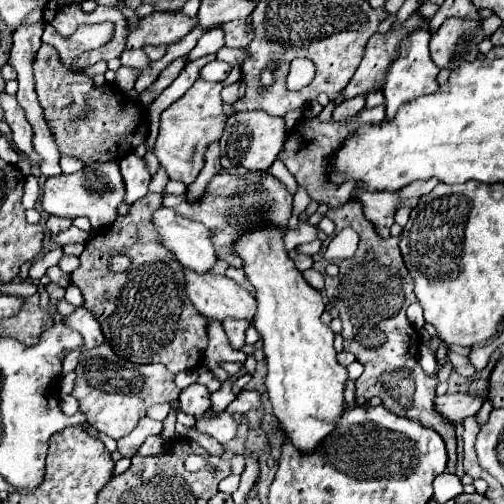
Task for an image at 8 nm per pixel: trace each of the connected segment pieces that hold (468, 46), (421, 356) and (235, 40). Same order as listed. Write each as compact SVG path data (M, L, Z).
M450 17L432 35L430 55L440 69L456 69L464 61L478 59L478 43L484 41L482 23L476 19Z
M420 347L420 353L418 353L418 363L422 365L424 373L428 375L436 375L438 373L438 363L436 363L436 357L430 353L428 347Z
M228 21L220 29L224 31L228 47L246 47L252 41L252 37L244 33L244 21Z

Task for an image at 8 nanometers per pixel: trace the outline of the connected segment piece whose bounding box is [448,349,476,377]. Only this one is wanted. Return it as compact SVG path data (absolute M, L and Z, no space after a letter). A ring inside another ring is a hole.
M448 349L448 361L452 363L452 367L454 367L454 371L456 373L460 373L462 377L470 377L470 375L474 375L474 367L472 367L472 363L464 357L464 355L458 355L458 353L454 353L454 351L450 351Z

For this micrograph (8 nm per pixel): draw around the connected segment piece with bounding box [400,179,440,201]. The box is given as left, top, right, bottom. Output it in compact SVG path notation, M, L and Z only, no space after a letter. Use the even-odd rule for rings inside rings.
M436 179L414 181L412 185L406 185L406 187L400 191L400 197L402 197L402 201L406 201L406 199L410 199L410 197L422 197L422 195L430 193L436 183L440 183L440 181L436 181Z

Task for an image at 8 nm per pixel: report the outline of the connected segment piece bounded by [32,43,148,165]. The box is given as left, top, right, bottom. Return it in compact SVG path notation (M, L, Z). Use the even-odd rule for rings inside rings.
M40 45L32 67L38 101L62 153L82 159L84 165L92 165L96 161L116 161L124 157L124 153L134 151L136 145L140 145L148 137L148 121L146 131L138 131L144 123L144 109L136 99L132 99L120 87L94 87L88 75L72 73L62 65L60 55L56 53L56 49L52 49L52 45ZM84 105L90 105L94 109L90 119L82 123L72 121L84 109Z

